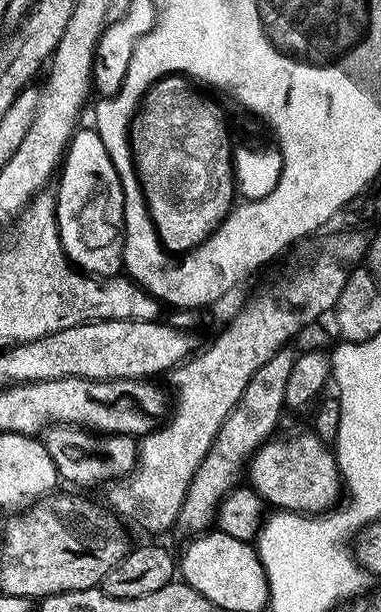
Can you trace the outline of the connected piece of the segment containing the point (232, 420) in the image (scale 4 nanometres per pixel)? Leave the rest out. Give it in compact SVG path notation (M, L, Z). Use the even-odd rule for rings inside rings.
M292 346L279 348L274 358L270 358L266 366L261 366L254 378L250 378L246 390L242 390L242 398L238 398L234 410L230 410L230 414L222 422L208 447L208 455L198 466L185 492L180 513L176 518L177 529L181 528L182 531L188 532L187 534L203 533L213 523L220 499L241 483L242 473L250 457L277 431L276 423L280 420L280 411L285 411L286 408L286 382L290 380L290 370L294 370L298 355L297 349L294 349Z

